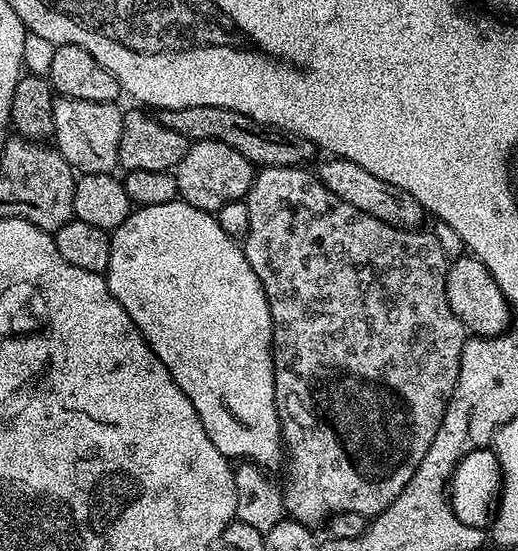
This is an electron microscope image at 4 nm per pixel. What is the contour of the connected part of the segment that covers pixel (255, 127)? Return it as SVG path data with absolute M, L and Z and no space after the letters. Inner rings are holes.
M182 107L181 109L161 109L158 116L160 122L170 131L178 131L178 135L187 137L189 142L217 141L226 143L226 147L234 147L238 155L242 155L253 166L269 169L270 167L307 166L316 147L310 139L299 137L276 125L263 125L258 119L250 119L250 115L242 115L242 111L234 111L230 107Z

